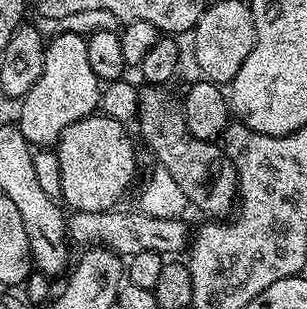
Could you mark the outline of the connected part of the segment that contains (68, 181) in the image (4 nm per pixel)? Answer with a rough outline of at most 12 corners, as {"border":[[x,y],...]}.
{"border":[[103,112],[54,149],[69,211],[106,212],[136,174],[129,127]]}

